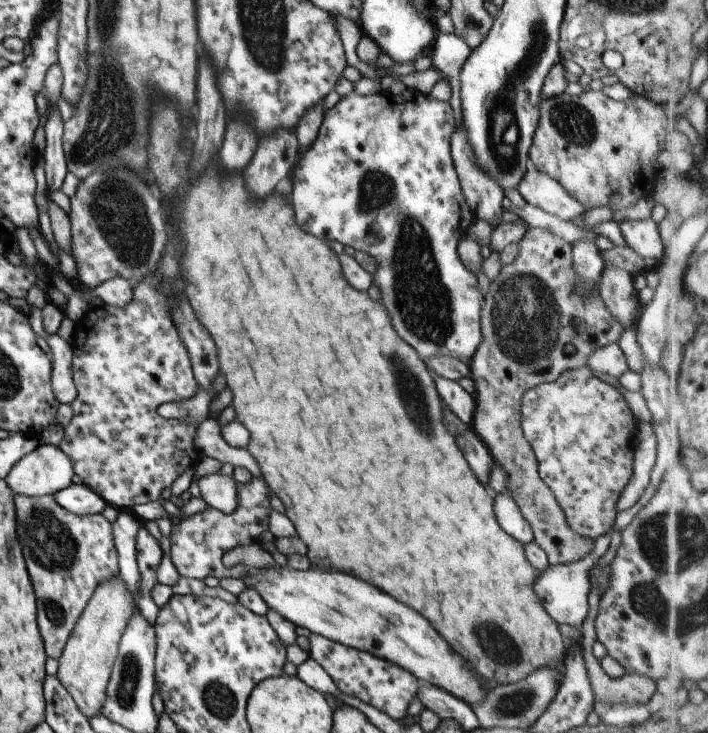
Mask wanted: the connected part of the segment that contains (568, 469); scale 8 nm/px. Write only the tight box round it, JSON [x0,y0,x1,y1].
[520,367,638,541]

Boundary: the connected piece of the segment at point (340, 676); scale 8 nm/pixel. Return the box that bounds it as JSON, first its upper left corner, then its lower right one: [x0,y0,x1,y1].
[309,633,418,717]

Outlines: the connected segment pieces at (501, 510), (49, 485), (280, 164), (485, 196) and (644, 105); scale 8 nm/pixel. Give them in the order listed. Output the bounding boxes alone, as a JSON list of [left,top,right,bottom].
[[492,490,534,545],[4,442,74,496],[244,130,298,202],[451,120,503,226],[529,90,690,213]]

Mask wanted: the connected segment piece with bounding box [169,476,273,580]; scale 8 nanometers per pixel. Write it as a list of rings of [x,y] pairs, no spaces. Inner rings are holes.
[[[252,476],[248,483],[236,482],[238,486],[238,506],[234,512],[224,513],[212,506],[206,506],[204,512],[184,516],[172,523],[171,559],[180,576],[204,580],[208,576],[222,578],[244,578],[249,573],[246,564],[232,567],[224,566],[222,556],[236,547],[260,542],[264,532],[270,532],[268,518],[272,514],[270,506],[271,491],[262,476]]]

